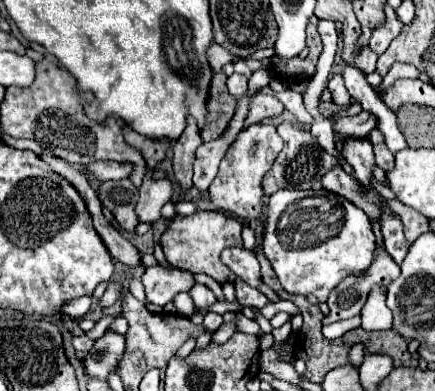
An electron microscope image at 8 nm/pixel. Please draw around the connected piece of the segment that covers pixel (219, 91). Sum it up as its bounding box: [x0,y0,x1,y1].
[202,72,236,142]

